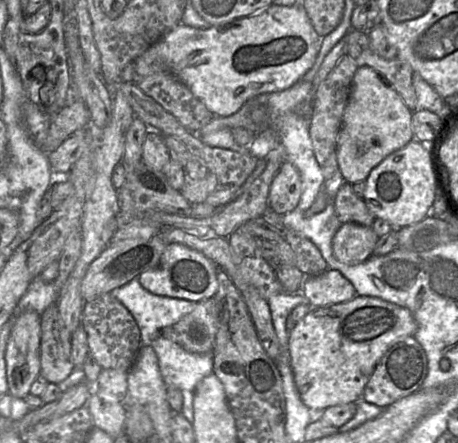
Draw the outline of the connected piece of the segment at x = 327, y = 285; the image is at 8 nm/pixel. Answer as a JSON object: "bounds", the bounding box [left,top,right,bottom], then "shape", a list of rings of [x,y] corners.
{"bounds":[302,268,357,307],"shape":[[[328,268],[315,276],[306,276],[302,294],[311,307],[326,307],[347,302],[357,296],[353,284],[339,271]]]}

